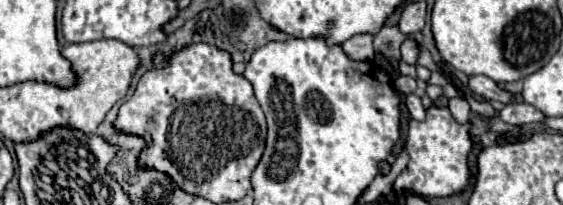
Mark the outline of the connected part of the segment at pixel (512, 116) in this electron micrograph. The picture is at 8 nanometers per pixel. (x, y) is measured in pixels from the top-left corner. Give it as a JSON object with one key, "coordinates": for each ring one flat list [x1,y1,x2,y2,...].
{"coordinates":[[518,103,518,105,504,105,504,109,498,113,498,117,504,121,504,123,510,123,510,125,524,125,524,123,534,123,534,121,542,121,544,115,528,105,528,103]]}

